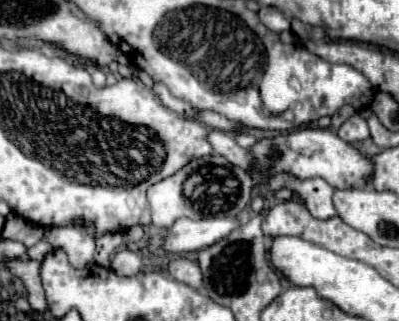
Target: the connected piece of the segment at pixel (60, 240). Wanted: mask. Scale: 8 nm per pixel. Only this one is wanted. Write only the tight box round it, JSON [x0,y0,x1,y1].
[45,227,95,269]

